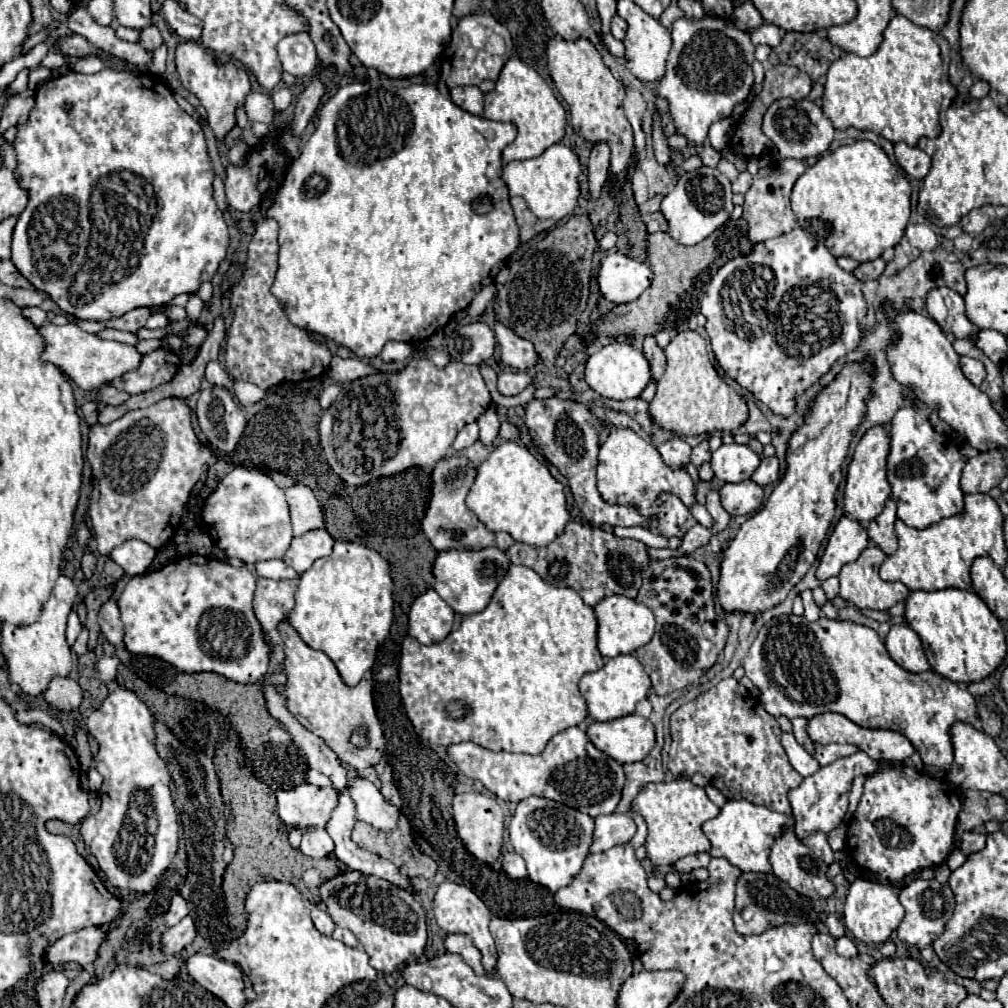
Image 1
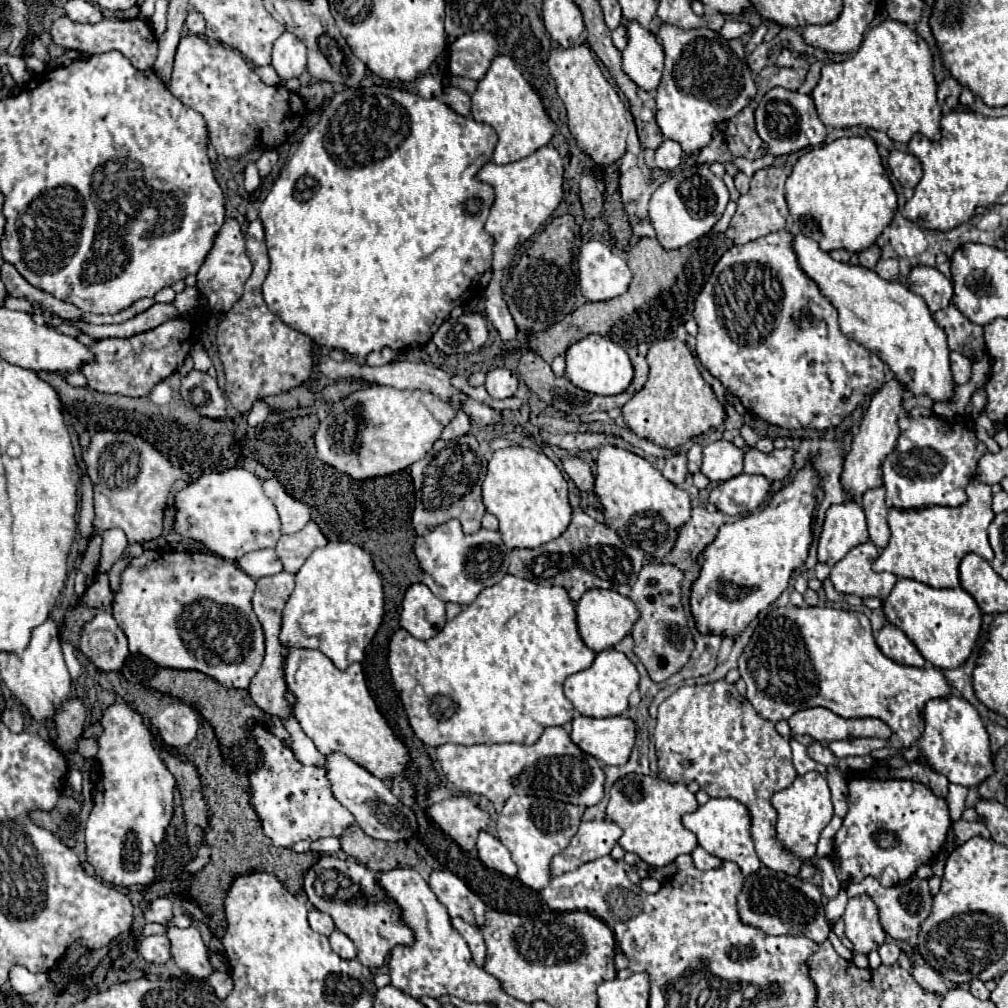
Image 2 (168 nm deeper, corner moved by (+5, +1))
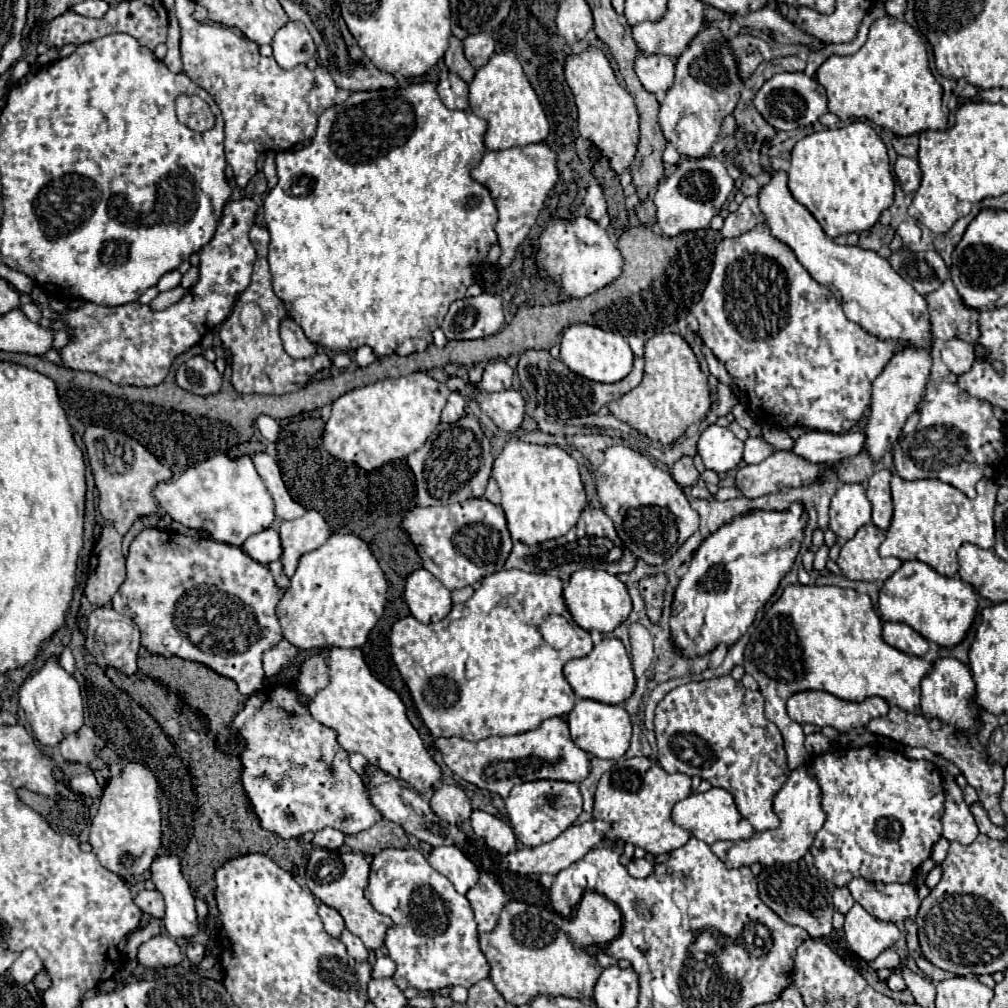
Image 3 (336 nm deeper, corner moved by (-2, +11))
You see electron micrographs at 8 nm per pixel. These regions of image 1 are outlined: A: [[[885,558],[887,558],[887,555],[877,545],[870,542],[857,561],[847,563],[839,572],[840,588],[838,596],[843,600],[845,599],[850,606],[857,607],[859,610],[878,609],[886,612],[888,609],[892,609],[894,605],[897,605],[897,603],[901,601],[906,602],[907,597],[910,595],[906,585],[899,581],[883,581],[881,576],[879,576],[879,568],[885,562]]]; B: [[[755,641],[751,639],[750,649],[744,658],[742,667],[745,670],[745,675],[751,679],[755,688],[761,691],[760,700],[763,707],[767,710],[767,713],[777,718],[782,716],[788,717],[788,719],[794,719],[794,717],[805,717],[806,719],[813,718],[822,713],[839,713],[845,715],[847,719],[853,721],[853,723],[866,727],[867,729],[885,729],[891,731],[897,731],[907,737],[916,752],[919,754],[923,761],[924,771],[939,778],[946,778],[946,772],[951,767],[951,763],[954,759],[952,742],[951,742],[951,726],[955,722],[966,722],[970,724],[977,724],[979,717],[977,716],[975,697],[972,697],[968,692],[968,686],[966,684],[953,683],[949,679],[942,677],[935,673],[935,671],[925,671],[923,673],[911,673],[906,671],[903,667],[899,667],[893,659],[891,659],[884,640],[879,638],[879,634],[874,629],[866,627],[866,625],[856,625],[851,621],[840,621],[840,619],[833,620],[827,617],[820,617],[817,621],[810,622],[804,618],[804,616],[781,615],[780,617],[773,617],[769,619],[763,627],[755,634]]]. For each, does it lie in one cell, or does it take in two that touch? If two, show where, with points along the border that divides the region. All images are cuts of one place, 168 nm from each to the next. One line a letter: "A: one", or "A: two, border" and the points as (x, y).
A: one
B: one

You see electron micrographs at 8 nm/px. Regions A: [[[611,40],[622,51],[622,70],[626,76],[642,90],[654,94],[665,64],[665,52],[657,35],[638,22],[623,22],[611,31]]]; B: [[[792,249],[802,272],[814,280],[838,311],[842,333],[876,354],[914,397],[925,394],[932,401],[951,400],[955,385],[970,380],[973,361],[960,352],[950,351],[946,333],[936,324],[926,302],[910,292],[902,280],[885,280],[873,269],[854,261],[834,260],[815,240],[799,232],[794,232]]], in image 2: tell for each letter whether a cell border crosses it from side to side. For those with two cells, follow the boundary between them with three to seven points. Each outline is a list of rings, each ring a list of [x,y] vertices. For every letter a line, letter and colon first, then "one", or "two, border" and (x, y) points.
A: two, border (625, 23), (627, 43), (622, 51)
B: two, border (950, 351), (948, 354), (949, 368), (951, 370), (951, 379), (955, 384)

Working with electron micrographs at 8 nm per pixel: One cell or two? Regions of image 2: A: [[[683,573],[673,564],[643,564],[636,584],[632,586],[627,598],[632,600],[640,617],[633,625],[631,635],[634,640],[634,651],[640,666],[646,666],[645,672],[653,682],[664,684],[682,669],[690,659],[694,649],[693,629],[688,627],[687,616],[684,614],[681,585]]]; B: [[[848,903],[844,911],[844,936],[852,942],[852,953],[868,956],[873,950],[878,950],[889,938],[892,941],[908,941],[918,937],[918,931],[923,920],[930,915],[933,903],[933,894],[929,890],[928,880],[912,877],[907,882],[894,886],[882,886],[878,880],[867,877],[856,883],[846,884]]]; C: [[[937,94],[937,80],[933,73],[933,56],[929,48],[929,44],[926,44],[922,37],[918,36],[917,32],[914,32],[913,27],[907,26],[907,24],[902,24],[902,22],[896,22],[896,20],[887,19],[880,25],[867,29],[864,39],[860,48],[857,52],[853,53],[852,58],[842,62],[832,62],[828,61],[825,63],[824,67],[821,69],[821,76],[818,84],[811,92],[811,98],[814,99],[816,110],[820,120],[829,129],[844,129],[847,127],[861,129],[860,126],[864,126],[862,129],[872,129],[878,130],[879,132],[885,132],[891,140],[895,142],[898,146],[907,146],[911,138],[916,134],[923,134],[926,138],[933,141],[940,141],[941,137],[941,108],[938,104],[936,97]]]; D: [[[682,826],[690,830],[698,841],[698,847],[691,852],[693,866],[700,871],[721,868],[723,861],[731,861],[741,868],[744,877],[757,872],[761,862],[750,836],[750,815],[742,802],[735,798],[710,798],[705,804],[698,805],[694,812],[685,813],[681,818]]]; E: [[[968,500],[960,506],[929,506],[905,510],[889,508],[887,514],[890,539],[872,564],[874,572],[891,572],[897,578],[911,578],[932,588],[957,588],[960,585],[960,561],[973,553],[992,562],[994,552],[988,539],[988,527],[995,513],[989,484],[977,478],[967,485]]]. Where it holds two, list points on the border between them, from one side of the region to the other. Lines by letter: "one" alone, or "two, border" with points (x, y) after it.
A: one
B: two, border (848, 899), (860, 895), (867, 896), (875, 905), (879, 924), (888, 938)
C: one
D: two, border (698, 846), (703, 847), (722, 861)
E: one

